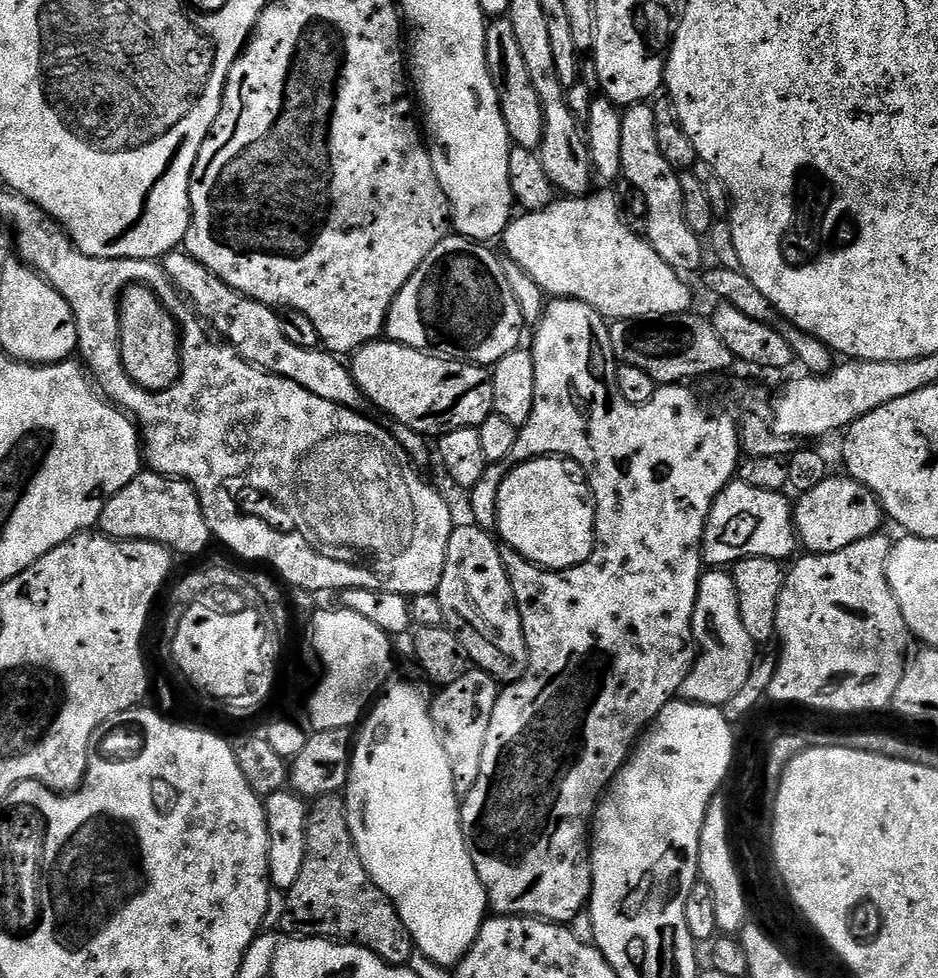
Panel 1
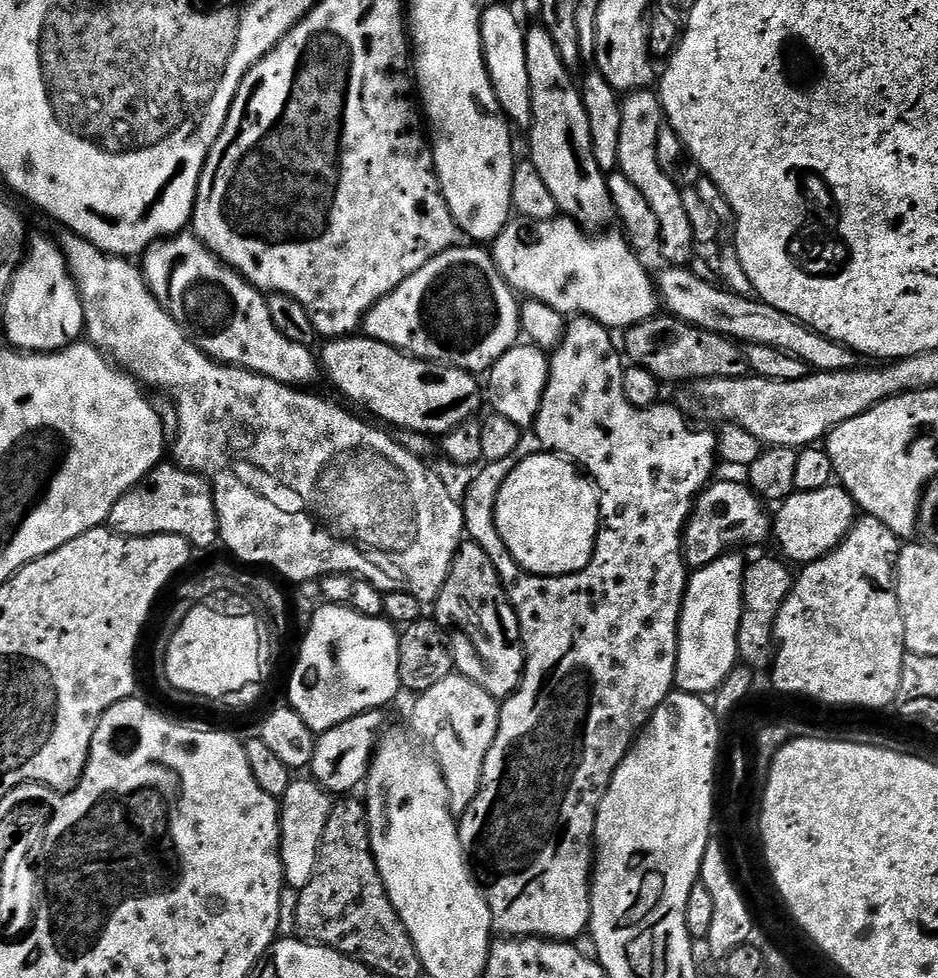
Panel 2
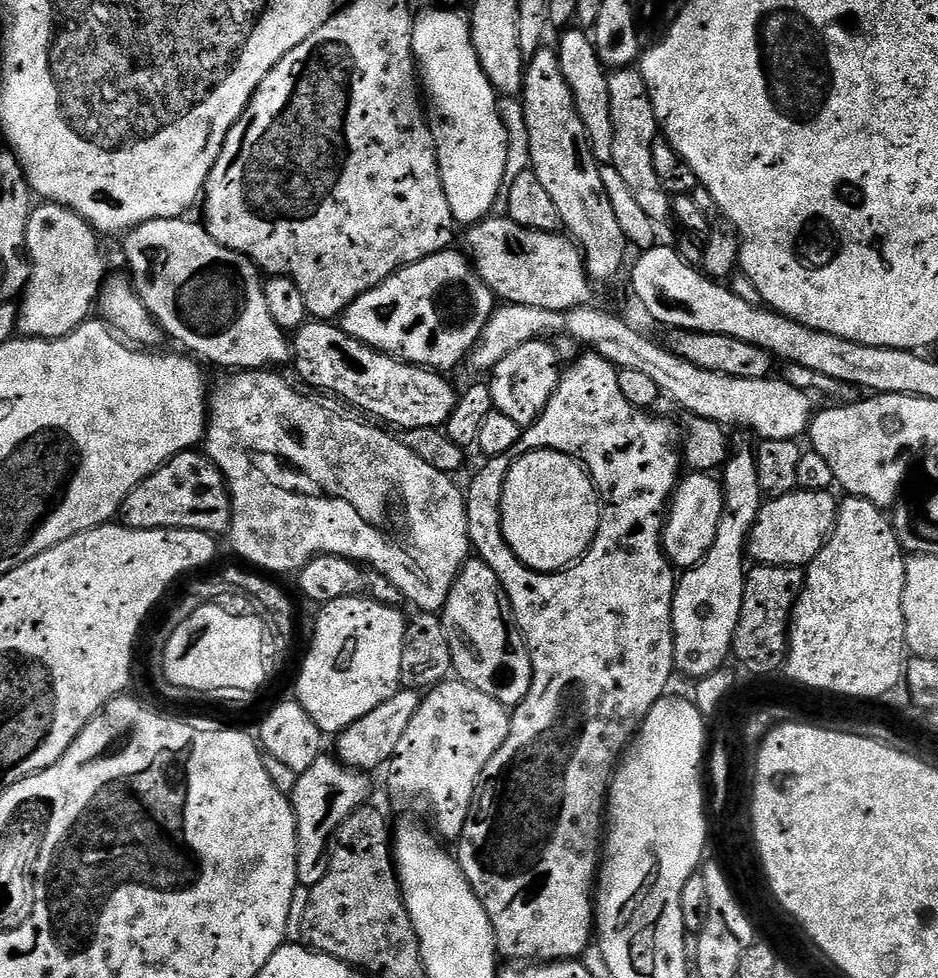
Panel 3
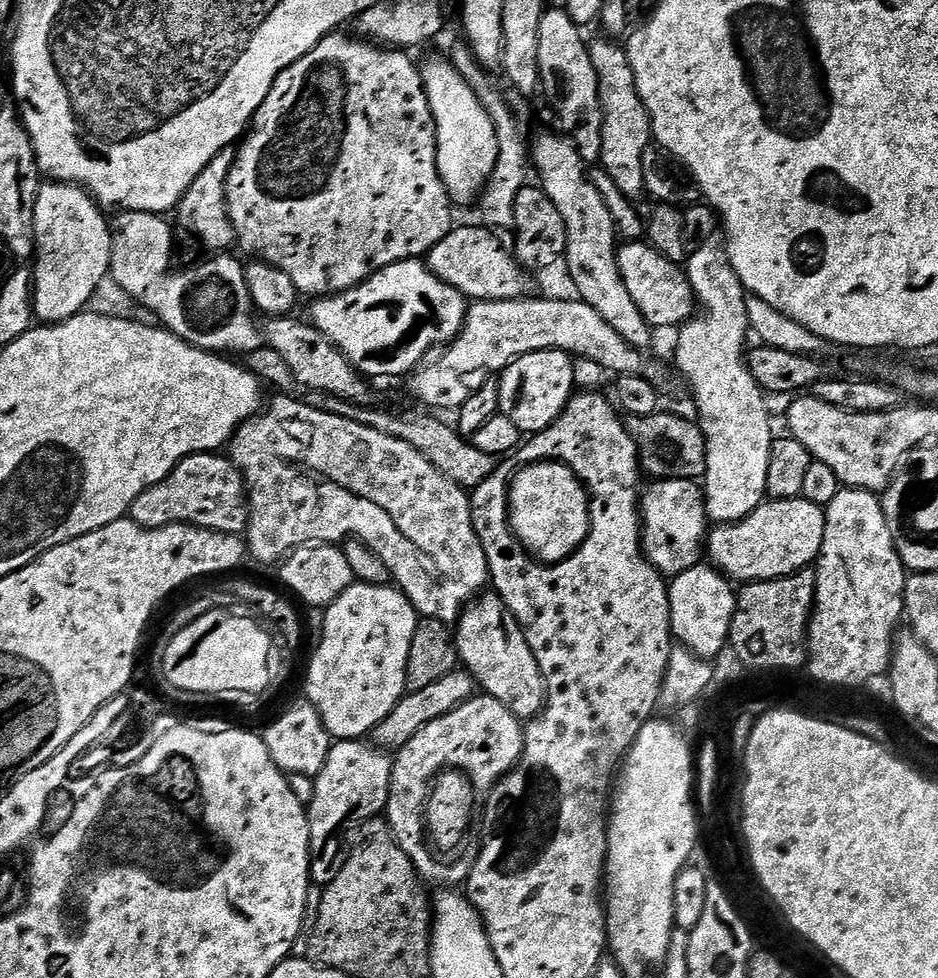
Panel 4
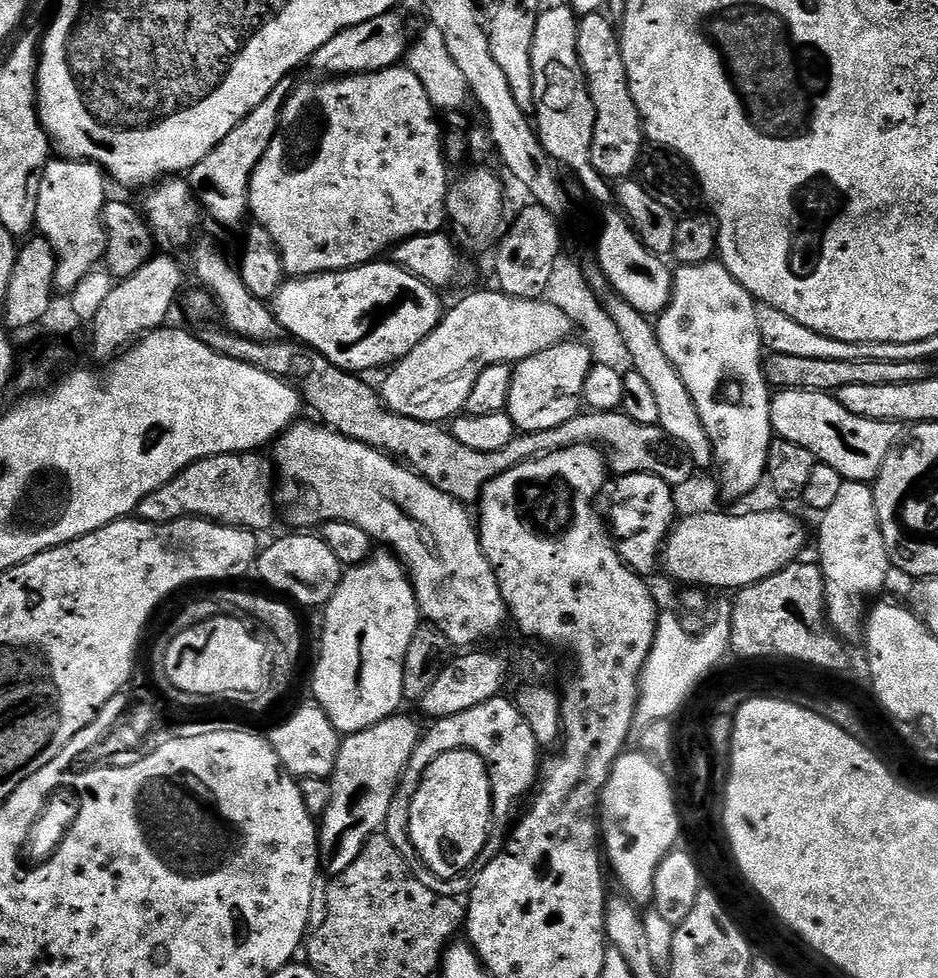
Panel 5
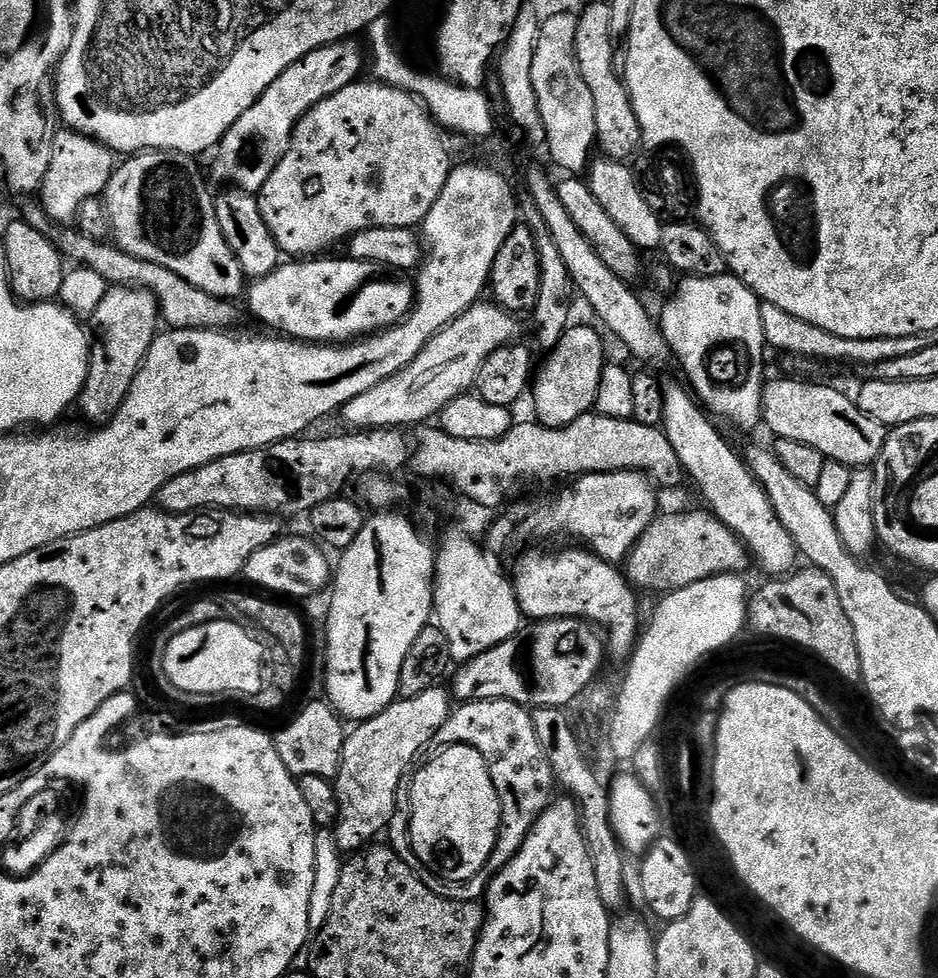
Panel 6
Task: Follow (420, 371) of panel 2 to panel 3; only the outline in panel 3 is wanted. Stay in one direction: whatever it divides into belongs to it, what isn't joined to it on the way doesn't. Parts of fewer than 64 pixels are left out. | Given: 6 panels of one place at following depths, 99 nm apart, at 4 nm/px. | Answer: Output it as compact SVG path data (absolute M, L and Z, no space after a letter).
M309 322L302 325L302 327L297 328L294 335L291 337L290 343L292 345L292 360L294 365L296 364L296 372L309 384L310 387L325 388L328 392L333 392L336 396L341 396L348 404L353 404L356 408L361 408L364 412L369 412L372 416L377 416L380 421L385 425L393 424L396 430L403 430L405 428L438 428L443 429L448 423L450 414L456 406L456 401L458 399L457 389L452 389L452 384L447 380L447 375L441 374L439 371L433 370L431 368L426 368L418 364L406 364L403 360L397 360L396 357L388 355L387 352L380 352L377 348L372 348L368 344L364 344L358 338L354 338L350 334L346 334L343 327L337 326L332 322Z

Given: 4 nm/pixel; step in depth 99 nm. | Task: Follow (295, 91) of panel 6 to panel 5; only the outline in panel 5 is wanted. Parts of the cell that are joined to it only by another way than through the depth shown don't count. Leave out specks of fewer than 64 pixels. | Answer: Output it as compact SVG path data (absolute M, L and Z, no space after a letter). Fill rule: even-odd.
M399 11L381 12L369 20L360 20L358 26L344 28L338 34L328 38L317 52L313 52L310 61L318 71L329 77L350 76L365 72L381 72L387 68L395 68L405 59L409 49L410 35ZM281 82L275 85L261 104L256 108L249 108L247 116L241 116L238 126L234 126L234 130L230 130L230 134L226 134L226 138L222 138L222 142L218 142L218 146L214 146L214 150L210 150L206 158L202 158L202 162L193 164L190 169L192 191L196 193L201 209L228 228L234 227L243 216L249 215L250 178L262 154L266 154L270 142L281 131L280 116L282 120L290 100L286 84Z

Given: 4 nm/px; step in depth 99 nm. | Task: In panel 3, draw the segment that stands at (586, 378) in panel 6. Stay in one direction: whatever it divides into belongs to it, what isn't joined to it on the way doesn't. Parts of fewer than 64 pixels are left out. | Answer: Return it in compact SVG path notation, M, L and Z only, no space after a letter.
M537 338L510 350L502 362L491 369L490 387L492 389L492 406L495 411L506 414L506 418L522 426L532 424L546 410L554 390L562 375L562 361L556 356L547 339Z

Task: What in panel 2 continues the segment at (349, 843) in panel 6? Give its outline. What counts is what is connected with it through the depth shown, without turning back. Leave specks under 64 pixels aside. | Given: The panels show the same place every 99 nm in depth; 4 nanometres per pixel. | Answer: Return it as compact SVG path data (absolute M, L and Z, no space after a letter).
M294 778L286 786L286 794L279 797L280 805L280 861L287 887L302 889L310 886L318 864L322 834L332 813L333 797L311 778Z

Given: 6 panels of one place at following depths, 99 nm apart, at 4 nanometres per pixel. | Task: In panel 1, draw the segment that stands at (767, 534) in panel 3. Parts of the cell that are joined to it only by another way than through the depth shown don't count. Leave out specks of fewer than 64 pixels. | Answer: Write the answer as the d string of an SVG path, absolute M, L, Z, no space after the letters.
M847 474L829 475L827 480L814 486L814 490L803 493L794 504L794 523L799 543L803 547L805 544L808 547L805 549L812 554L846 550L846 546L854 546L854 542L862 542L862 538L877 535L881 531L880 523L885 523L885 520L880 499Z

